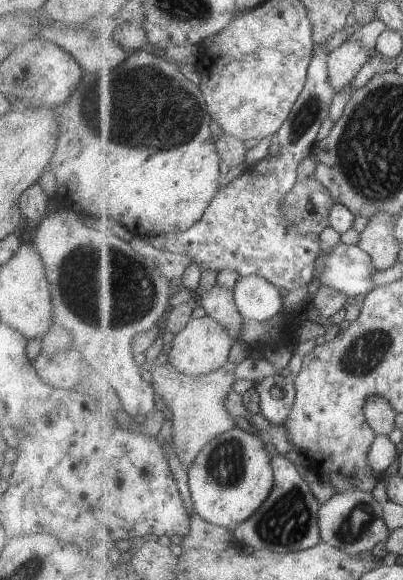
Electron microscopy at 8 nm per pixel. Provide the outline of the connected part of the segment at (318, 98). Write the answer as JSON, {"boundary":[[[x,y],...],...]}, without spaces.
{"boundary":[[[316,47],[315,54],[307,74],[307,83],[304,85],[295,107],[284,126],[277,132],[276,136],[280,141],[280,150],[277,155],[266,155],[240,176],[233,179],[227,185],[219,188],[219,193],[212,199],[211,205],[204,213],[203,219],[196,223],[196,226],[188,230],[178,232],[150,234],[143,237],[149,245],[154,245],[157,249],[168,251],[174,254],[181,254],[190,257],[191,265],[201,267],[201,271],[215,271],[217,275],[223,270],[233,270],[239,273],[240,278],[258,275],[270,280],[279,291],[285,295],[294,290],[302,291],[304,286],[313,282],[315,275],[315,260],[321,253],[324,245],[321,237],[314,233],[304,233],[299,227],[287,218],[285,214],[286,195],[296,186],[298,180],[298,167],[304,159],[310,155],[314,156],[318,149],[318,133],[320,133],[320,123],[324,123],[330,115],[330,103],[336,91],[331,87],[330,75],[328,74],[327,58],[330,50]]]}

